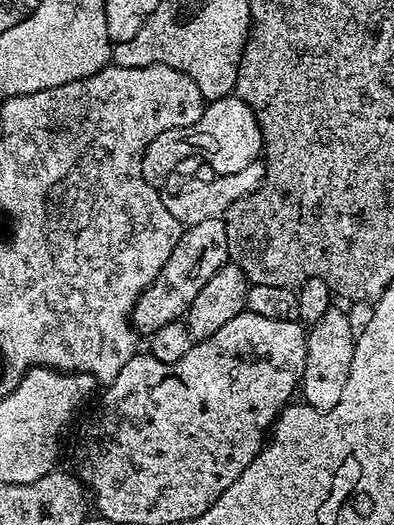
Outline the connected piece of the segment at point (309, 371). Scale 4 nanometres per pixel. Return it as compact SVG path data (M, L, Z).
M333 306L307 329L307 333L302 400L319 412L329 412L331 408L338 406L338 402L342 402L342 390L346 390L346 382L350 378L350 362L356 349L354 328L352 332L352 324L348 321L347 314L339 306Z

